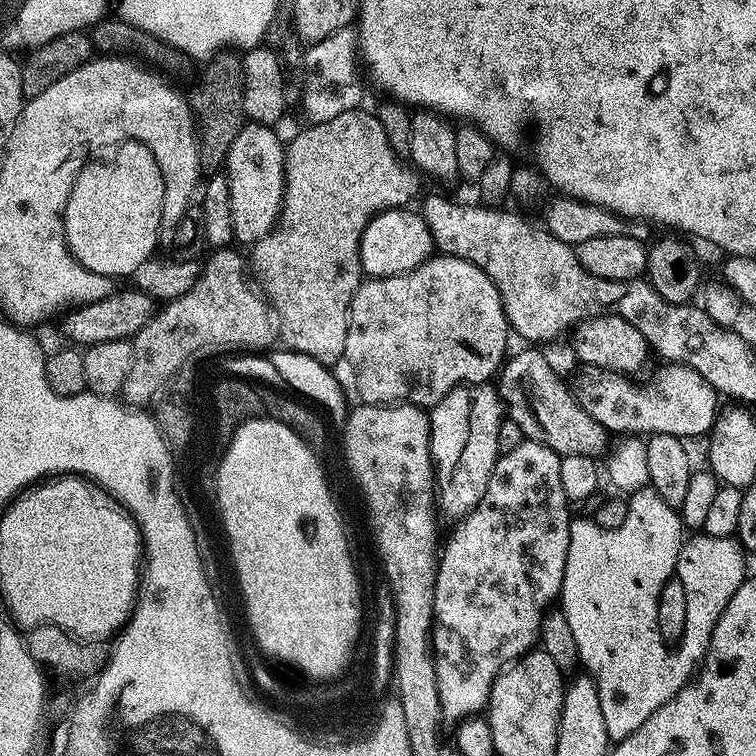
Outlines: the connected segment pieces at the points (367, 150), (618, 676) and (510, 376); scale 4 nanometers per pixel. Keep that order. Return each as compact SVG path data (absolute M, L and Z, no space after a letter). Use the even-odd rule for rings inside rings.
M355 108L346 114L338 114L338 118L330 118L330 122L309 123L304 126L308 128L302 129L292 141L287 141L280 219L266 238L250 248L250 272L256 275L259 291L274 309L279 339L284 340L283 343L293 352L310 354L310 358L329 366L336 366L344 360L348 311L362 283L362 234L379 212L411 205L412 195L416 192L417 173L411 167L404 168L405 161L390 150L386 130L382 130L378 117L371 111L364 111Z
M649 486L644 487L637 492L631 493L627 497L628 513L626 514L626 522L622 522L622 526L618 526L614 530L606 530L602 526L596 524L595 519L584 518L588 520L573 519L570 526L570 550L566 554L566 574L562 578L562 590L558 601L559 607L566 614L566 622L570 622L570 631L574 633L574 642L578 642L578 654L580 655L580 663L586 669L587 675L591 676L596 683L598 690L598 702L602 702L602 718L606 721L606 730L608 731L608 739L612 742L619 742L627 738L631 732L638 730L638 726L642 726L642 722L646 722L654 710L658 710L667 700L679 696L681 690L686 687L689 680L693 679L694 673L697 671L698 665L703 663L704 656L708 653L710 646L710 638L713 637L714 626L721 616L722 610L726 608L726 603L734 596L734 591L738 590L738 586L742 584L747 577L746 558L748 558L746 550L735 537L728 536L710 536L707 534L696 534L682 548L680 552L680 543L684 540L686 529L681 521L680 513L677 509L667 505ZM674 573L676 579L684 584L684 591L687 594L687 610L686 623L684 623L683 634L678 639L680 649L677 652L668 652L665 636L659 632L658 626L658 600L662 594L663 587L666 586L668 580L673 579Z
M528 346L525 352L520 352L517 356L509 355L506 363L501 367L498 373L498 391L501 400L506 405L507 419L518 422L518 426L522 426L522 434L530 440L538 440L546 446L550 446L550 450L557 452L560 457L570 454L588 455L593 458L600 458L604 451L607 453L608 439L610 433L608 429L603 428L598 422L594 422L594 418L590 418L590 414L586 414L586 410L582 410L582 406L577 402L575 396L572 395L571 387L567 383L560 381L558 373L552 369L552 364L540 352L535 352L535 347Z

